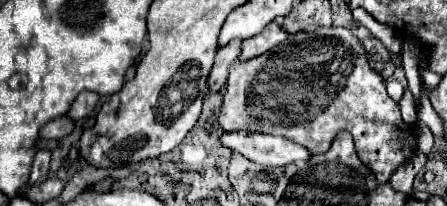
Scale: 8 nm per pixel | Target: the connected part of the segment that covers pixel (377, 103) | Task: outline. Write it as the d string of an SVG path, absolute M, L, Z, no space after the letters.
M342 26L298 32L258 58L252 58L248 62L236 60L230 68L228 88L224 92L220 126L224 130L258 130L264 134L278 134L298 142L310 154L326 152L334 136L340 130L348 130L354 136L360 160L374 172L378 184L388 184L390 176L418 150L418 126L408 126L402 122L400 108L388 96L384 78L370 68L362 42L348 28Z

